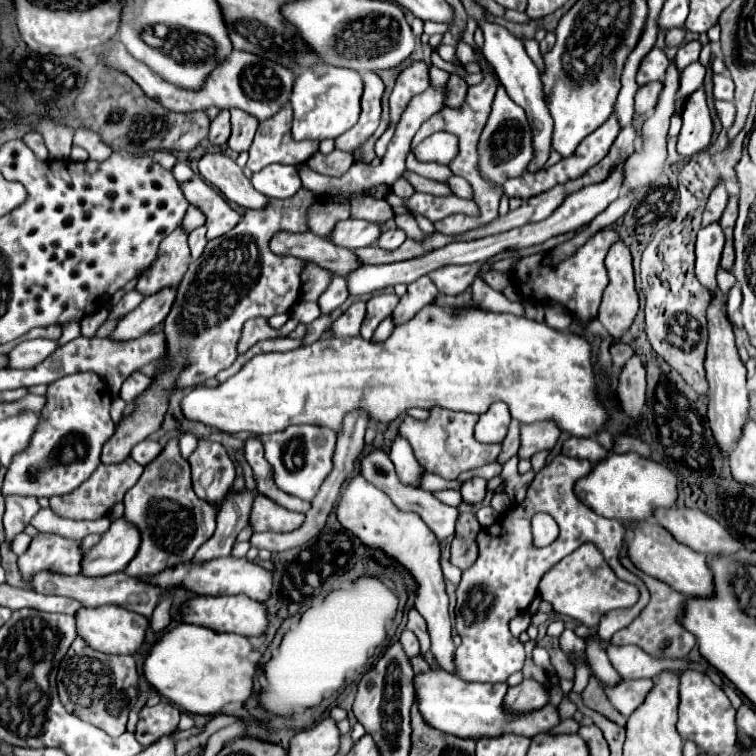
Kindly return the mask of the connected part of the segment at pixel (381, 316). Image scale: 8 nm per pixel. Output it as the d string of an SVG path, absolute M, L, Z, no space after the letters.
M377 294L367 302L367 314L361 326L361 336L365 340L369 340L375 332L375 328L379 326L381 320L385 320L397 306L399 296L397 294Z

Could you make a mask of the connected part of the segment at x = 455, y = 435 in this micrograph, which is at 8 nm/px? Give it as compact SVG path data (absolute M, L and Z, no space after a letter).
M431 408L429 420L421 422L411 416L405 416L401 422L399 434L409 440L415 458L425 466L427 472L435 472L443 478L455 480L459 474L467 470L481 468L489 462L497 462L501 444L481 444L473 436L473 428L477 424L477 414L471 412L455 412L455 410L445 410L445 408Z

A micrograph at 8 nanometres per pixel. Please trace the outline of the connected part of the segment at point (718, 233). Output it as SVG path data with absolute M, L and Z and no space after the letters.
M719 222L709 224L709 226L703 226L699 230L699 234L697 234L695 276L711 292L717 288L715 272L719 268L723 244L725 244L725 236L723 236L723 230L719 228Z

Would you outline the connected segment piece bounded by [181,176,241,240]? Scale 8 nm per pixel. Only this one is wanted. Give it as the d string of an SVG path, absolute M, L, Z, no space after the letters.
M195 176L189 182L181 184L181 190L191 206L199 208L205 214L205 226L207 226L207 240L219 238L241 220L241 214L235 212L227 200L209 186L203 178Z

